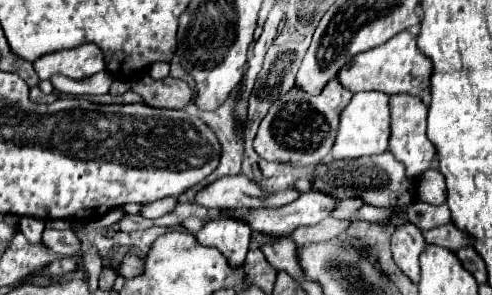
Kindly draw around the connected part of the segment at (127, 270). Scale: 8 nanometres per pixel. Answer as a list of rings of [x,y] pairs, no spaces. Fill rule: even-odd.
[[[125,257],[123,265],[117,269],[125,279],[133,277],[133,275],[139,275],[141,273],[141,267],[143,267],[143,259],[141,257]]]

